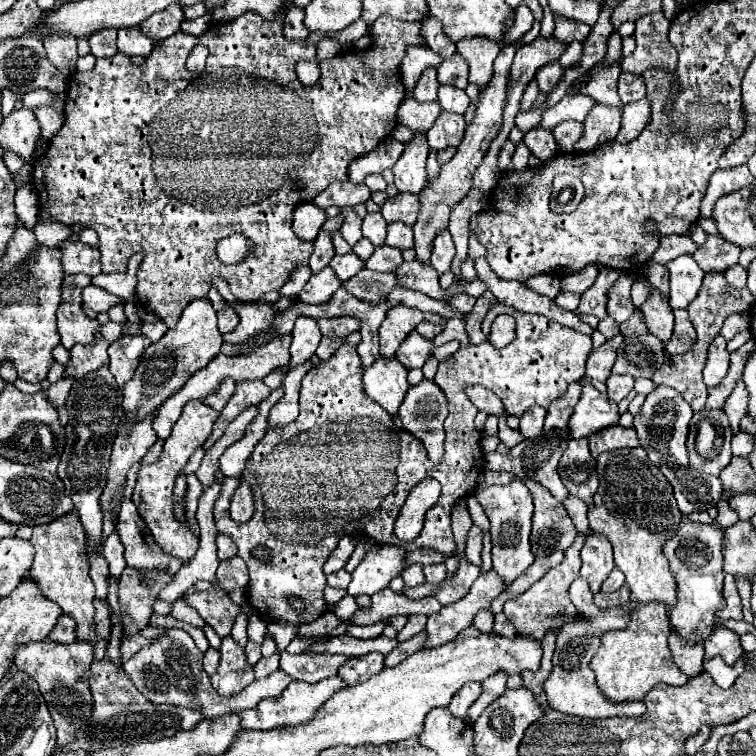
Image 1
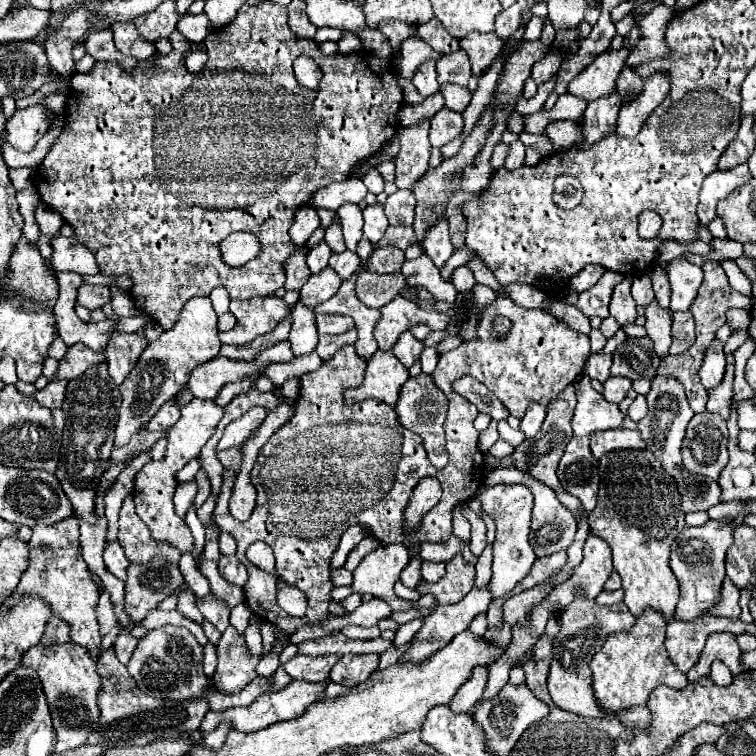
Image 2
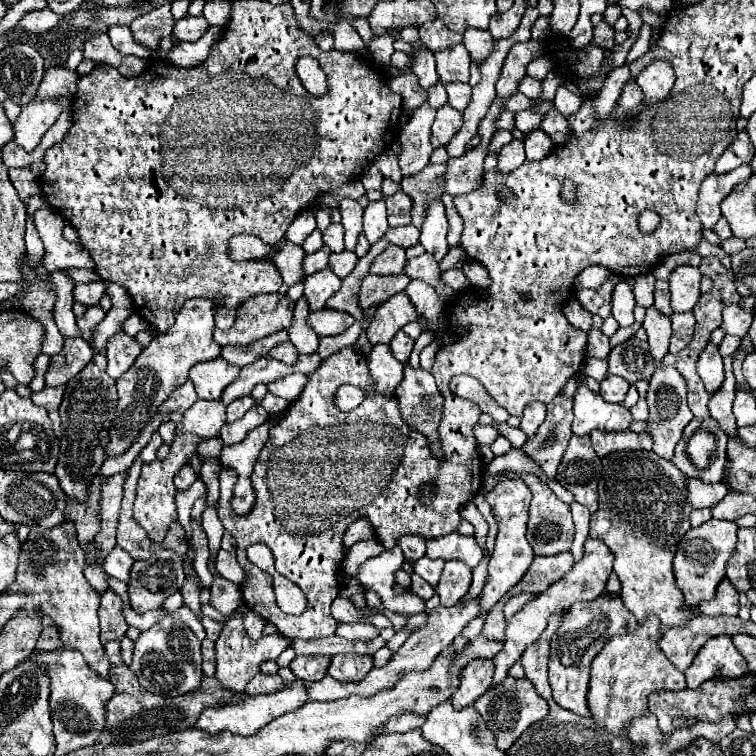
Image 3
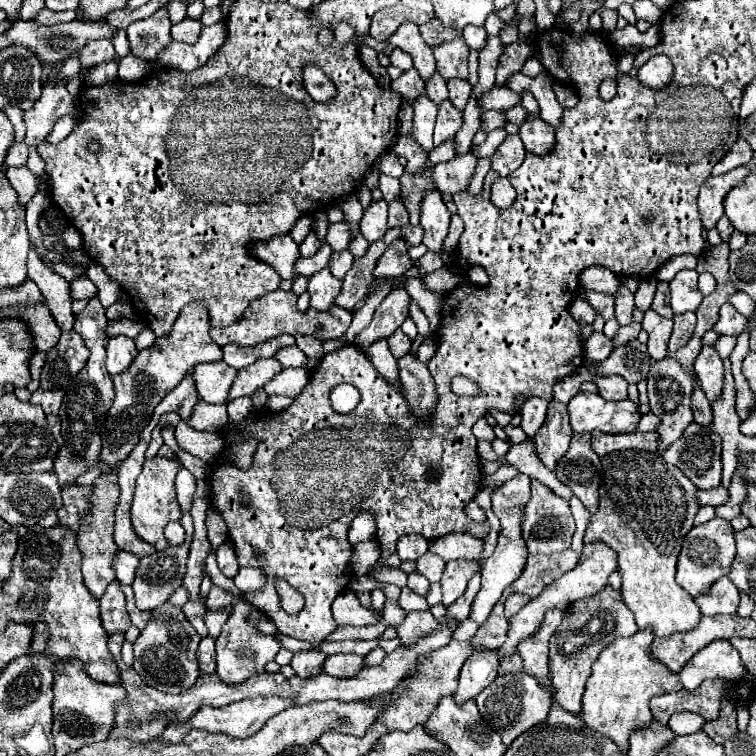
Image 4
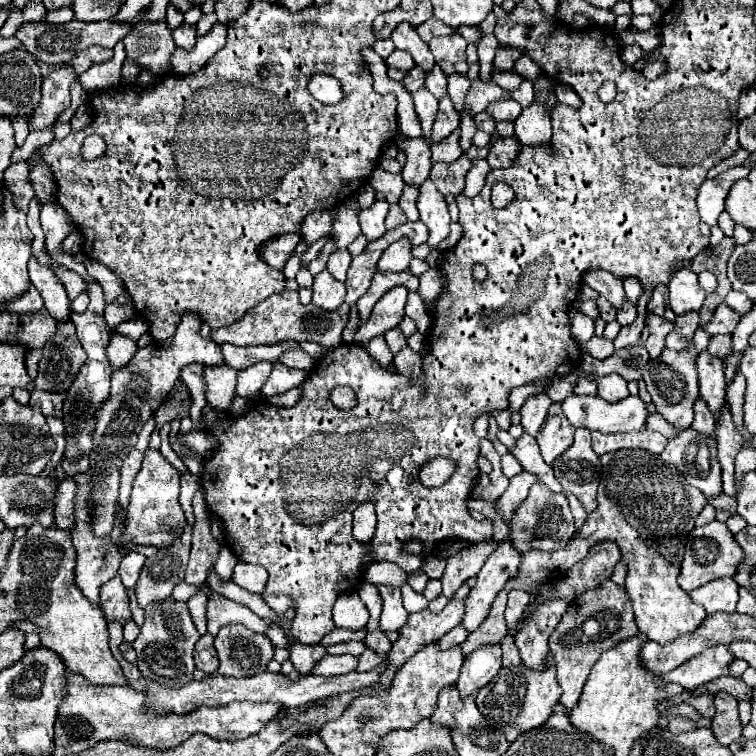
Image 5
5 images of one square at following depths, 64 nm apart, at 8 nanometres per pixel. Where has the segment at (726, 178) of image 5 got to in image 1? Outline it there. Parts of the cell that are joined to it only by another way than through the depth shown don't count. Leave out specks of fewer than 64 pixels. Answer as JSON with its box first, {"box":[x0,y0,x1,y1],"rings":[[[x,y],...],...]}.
{"box":[700,164,752,218],"rings":[[[742,164],[742,166],[736,166],[736,168],[728,168],[728,170],[716,170],[712,176],[710,176],[710,184],[708,184],[708,190],[702,198],[702,206],[700,206],[700,218],[710,218],[712,212],[714,212],[714,204],[720,196],[724,194],[730,194],[734,190],[740,190],[744,186],[750,186],[752,184],[752,174],[750,170]]]}

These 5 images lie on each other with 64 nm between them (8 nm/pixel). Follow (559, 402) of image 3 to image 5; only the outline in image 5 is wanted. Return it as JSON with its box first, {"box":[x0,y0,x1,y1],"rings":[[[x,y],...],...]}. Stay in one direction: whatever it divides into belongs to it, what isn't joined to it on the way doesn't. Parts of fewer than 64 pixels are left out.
{"box":[536,403,576,464],"rings":[[[553,403],[548,410],[548,418],[542,424],[536,440],[540,444],[540,454],[542,458],[552,464],[556,456],[560,456],[568,446],[572,446],[576,428],[568,422],[564,416],[560,403]]]}

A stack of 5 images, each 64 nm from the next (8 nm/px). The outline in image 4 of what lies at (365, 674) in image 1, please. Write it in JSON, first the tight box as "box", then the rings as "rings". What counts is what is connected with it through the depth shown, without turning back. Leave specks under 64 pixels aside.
{"box":[324,654,364,678],"rings":[[[354,654],[326,656],[324,662],[326,662],[324,664],[324,672],[328,676],[336,676],[336,678],[356,676],[358,670],[362,670],[362,666],[364,666],[364,658],[362,656],[354,656]]]}

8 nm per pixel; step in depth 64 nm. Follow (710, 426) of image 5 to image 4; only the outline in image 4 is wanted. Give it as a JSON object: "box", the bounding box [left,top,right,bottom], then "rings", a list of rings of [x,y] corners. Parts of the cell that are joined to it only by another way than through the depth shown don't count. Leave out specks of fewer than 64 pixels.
{"box":[692,384,712,426],"rings":[[[696,384],[696,390],[692,394],[692,412],[694,412],[694,422],[700,426],[710,426],[712,424],[712,408],[700,386]]]}

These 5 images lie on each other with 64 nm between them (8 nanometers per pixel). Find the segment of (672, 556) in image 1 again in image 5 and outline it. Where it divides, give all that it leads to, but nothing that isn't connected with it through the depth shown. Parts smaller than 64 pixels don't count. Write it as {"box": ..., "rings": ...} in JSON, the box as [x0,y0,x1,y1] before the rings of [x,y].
{"box":[678,522,744,592],"rings":[[[710,522],[702,528],[694,528],[688,536],[686,542],[686,554],[682,560],[682,568],[680,568],[680,576],[678,576],[678,584],[690,592],[698,586],[704,586],[706,582],[718,580],[718,578],[734,578],[736,576],[736,568],[740,564],[740,560],[744,560],[744,550],[736,544],[734,534],[726,528],[726,524],[722,522]]]}

